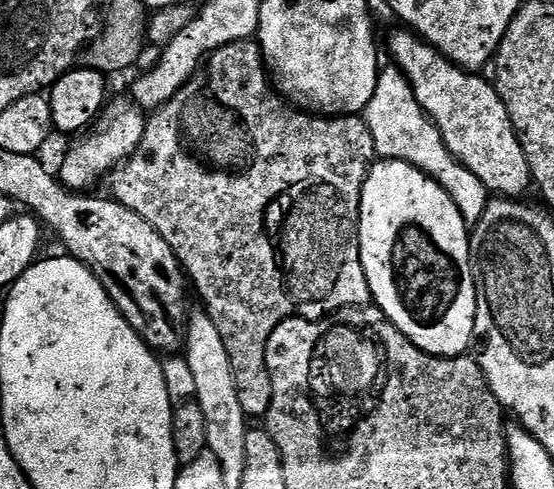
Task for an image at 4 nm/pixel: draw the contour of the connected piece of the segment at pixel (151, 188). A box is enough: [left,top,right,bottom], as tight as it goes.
[113,42,376,417]

